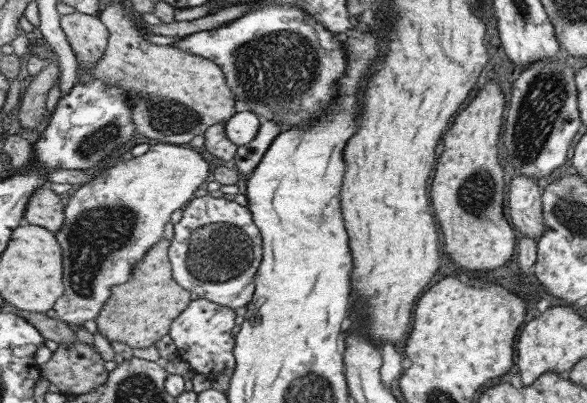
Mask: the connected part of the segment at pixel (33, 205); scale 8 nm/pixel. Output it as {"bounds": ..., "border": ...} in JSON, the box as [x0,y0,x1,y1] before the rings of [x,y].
{"bounds":[22,187,63,234],"border":[[[37,187],[29,195],[22,219],[23,223],[39,225],[56,234],[63,222],[63,206],[60,197],[48,187]]]}

